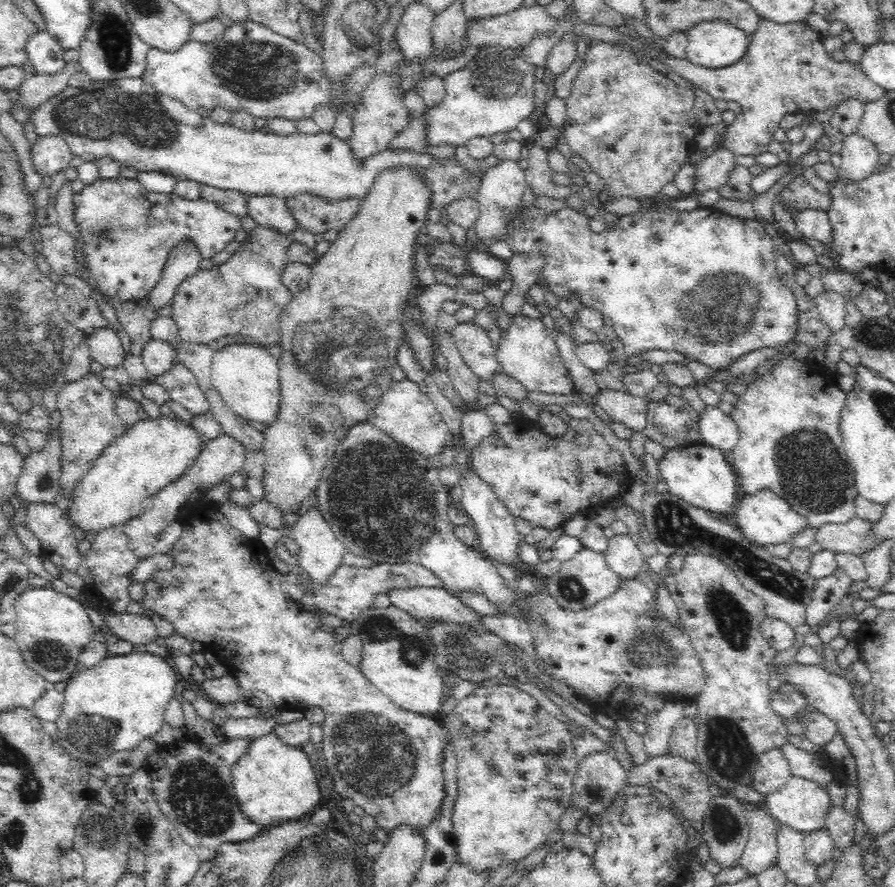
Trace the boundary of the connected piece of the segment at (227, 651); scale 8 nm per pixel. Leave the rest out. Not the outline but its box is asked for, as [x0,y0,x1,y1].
[142,500,450,830]

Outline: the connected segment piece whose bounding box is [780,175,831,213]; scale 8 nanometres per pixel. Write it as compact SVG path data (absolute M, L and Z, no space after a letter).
M802 175L793 179L792 184L780 194L780 198L791 213L792 210L802 210L806 207L823 211L831 207L830 195L816 190Z

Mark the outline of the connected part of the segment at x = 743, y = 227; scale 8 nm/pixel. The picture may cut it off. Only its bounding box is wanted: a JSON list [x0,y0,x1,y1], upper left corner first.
[503,200,798,370]

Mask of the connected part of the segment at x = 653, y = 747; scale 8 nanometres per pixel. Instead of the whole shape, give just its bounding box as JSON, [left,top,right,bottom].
[643,699,683,757]

